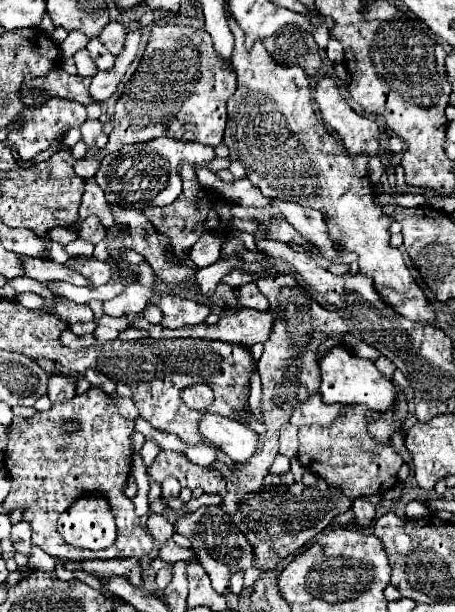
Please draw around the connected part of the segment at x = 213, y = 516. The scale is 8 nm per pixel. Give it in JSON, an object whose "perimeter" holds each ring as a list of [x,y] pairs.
{"perimeter":[[[205,506],[199,508],[197,512],[179,516],[175,522],[175,532],[191,540],[193,552],[197,554],[201,566],[205,568],[205,572],[213,582],[213,588],[219,594],[229,594],[229,576],[233,572],[249,568],[257,562],[253,556],[253,546],[247,542],[245,534],[231,522],[227,512],[223,512],[223,508],[219,506]]]}

